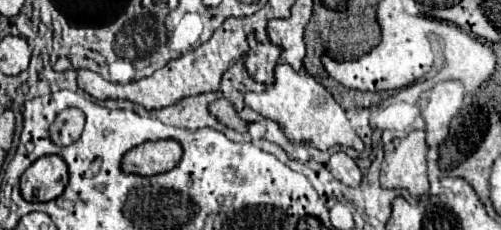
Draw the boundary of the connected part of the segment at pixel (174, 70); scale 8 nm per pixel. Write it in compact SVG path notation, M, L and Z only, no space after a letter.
M227 18L223 22L223 26L215 30L215 34L211 36L209 42L201 44L197 50L193 50L177 60L171 60L165 68L157 70L149 78L143 78L139 82L129 82L129 84L113 84L91 70L79 70L77 84L81 90L85 90L87 94L91 94L97 100L129 100L129 102L141 104L145 110L165 108L165 106L171 106L187 96L195 96L195 94L203 94L203 92L217 92L223 72L235 60L239 60L243 54L247 54L247 50L229 50L229 42L233 42L233 44L245 42L245 36L247 36L245 20L243 18L241 20Z

